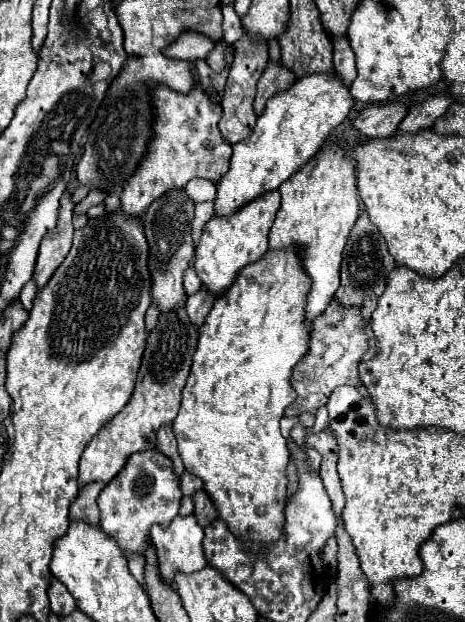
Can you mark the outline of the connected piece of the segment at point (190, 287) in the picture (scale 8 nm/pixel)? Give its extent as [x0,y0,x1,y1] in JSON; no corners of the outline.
[184,267,202,295]

